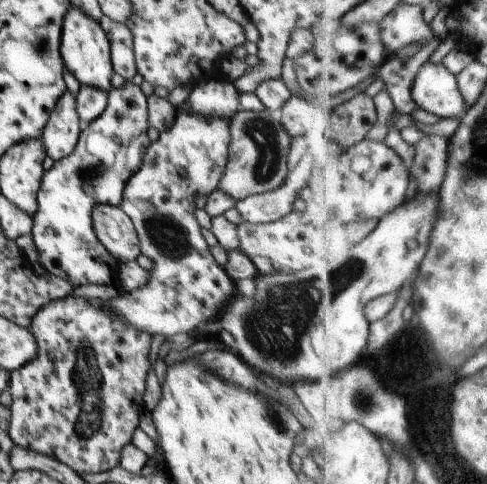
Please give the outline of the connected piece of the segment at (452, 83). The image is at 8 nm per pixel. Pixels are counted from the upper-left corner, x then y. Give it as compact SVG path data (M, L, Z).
M444 62L426 63L413 86L414 100L440 118L463 118L470 108L459 86L459 78Z

